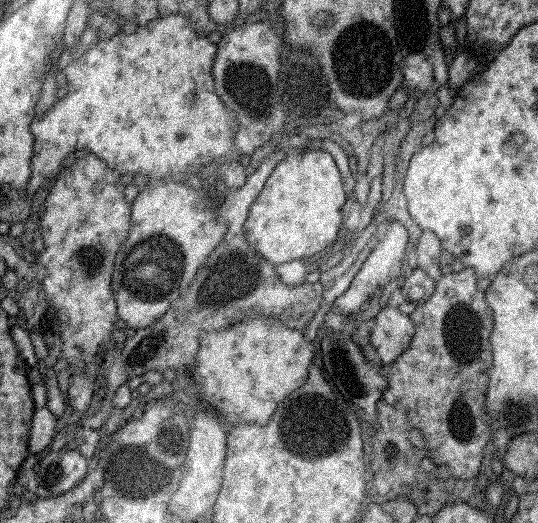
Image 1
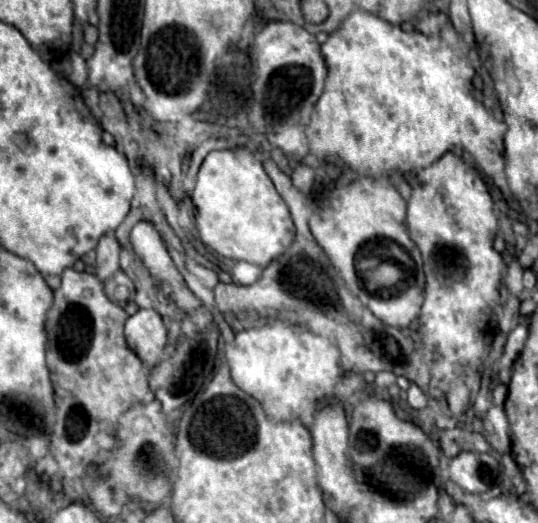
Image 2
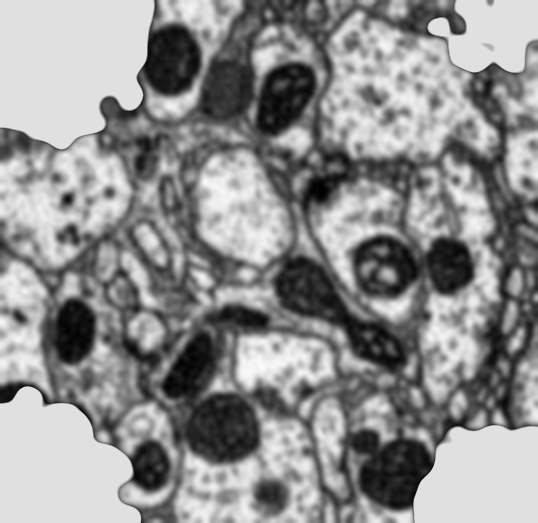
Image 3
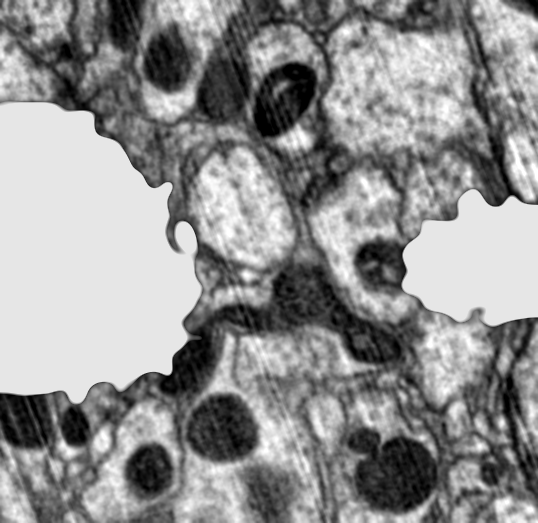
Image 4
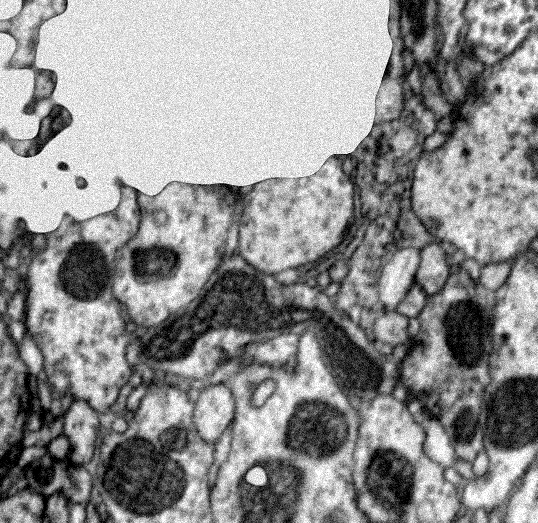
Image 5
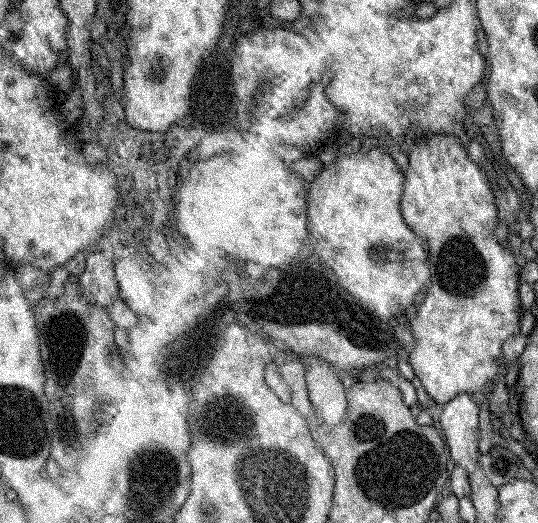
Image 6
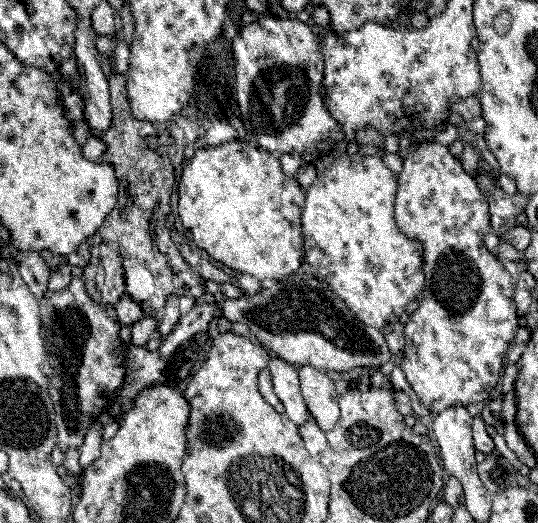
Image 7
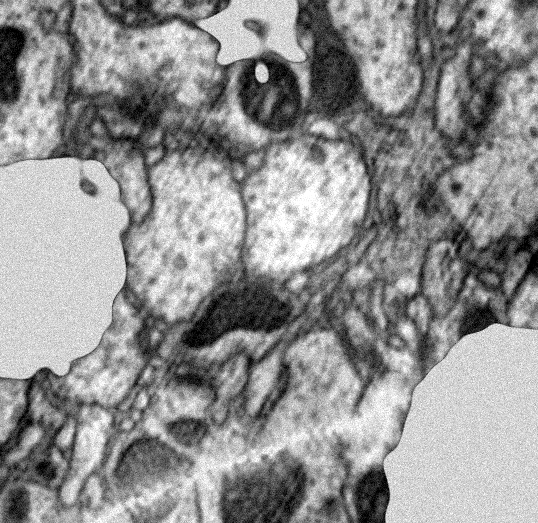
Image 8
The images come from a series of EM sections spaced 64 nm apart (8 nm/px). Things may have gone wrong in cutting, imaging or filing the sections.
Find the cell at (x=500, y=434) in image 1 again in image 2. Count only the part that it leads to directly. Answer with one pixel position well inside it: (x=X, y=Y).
(x=3, y=327)

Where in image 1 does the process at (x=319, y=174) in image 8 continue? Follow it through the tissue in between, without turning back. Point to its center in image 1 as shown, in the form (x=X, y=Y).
(x=297, y=213)

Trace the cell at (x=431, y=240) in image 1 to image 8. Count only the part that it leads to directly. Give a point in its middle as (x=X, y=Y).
(x=442, y=271)

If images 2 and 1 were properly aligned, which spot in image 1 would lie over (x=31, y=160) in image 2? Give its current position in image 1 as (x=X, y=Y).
(x=506, y=160)

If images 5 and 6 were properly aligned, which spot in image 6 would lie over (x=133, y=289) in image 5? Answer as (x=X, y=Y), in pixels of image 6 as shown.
(x=409, y=281)

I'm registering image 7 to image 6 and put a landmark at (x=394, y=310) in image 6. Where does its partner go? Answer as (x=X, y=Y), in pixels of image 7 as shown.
(x=389, y=318)

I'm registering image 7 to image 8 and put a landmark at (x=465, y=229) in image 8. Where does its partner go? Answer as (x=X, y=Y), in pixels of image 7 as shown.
(x=81, y=234)

